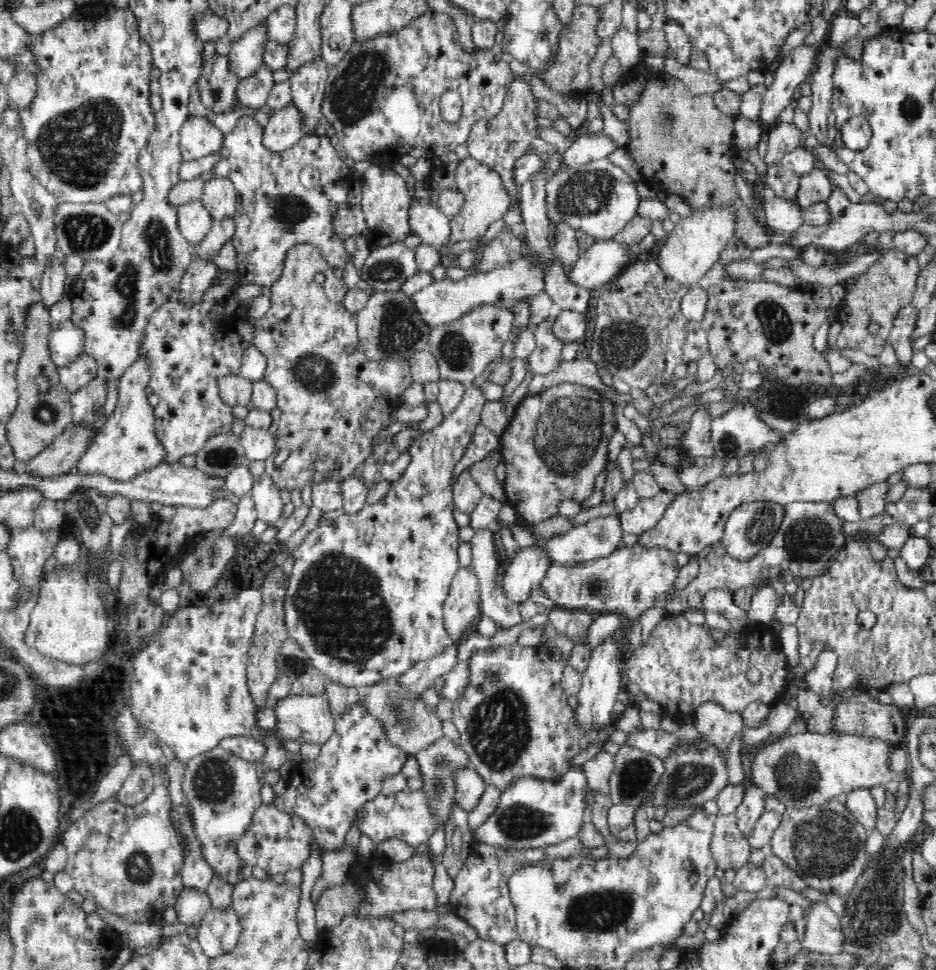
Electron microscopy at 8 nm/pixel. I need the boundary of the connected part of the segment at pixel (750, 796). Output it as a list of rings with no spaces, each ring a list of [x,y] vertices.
[[[745,784],[742,802],[736,807],[737,827],[742,832],[744,838],[754,830],[754,825],[760,815],[765,811],[766,793],[754,784]]]

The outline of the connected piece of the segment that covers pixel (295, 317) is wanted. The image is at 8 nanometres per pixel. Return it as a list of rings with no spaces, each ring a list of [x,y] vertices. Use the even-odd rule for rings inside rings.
[[[298,244],[296,247],[290,248],[288,256],[286,256],[284,270],[282,276],[278,278],[277,282],[271,286],[272,295],[270,296],[270,308],[256,322],[256,338],[254,338],[254,346],[258,347],[258,350],[266,357],[267,365],[265,368],[265,379],[274,387],[277,394],[277,406],[280,408],[280,417],[278,422],[277,432],[274,434],[276,439],[277,452],[280,450],[288,450],[288,458],[280,464],[276,464],[276,454],[272,455],[269,459],[265,460],[265,472],[269,474],[272,481],[281,490],[287,490],[292,492],[298,490],[302,492],[305,486],[312,486],[318,479],[332,479],[342,481],[350,476],[354,476],[355,470],[359,464],[361,464],[372,452],[372,440],[378,436],[378,432],[382,428],[386,428],[392,424],[392,411],[396,410],[399,404],[401,404],[401,398],[399,396],[402,391],[414,381],[408,360],[388,360],[380,362],[372,362],[368,360],[364,354],[362,354],[355,346],[357,345],[357,315],[351,313],[344,305],[343,298],[348,292],[347,285],[342,279],[338,278],[334,274],[335,267],[330,266],[328,261],[322,256],[321,252],[318,252],[317,248],[314,248],[312,244]],[[316,273],[324,274],[324,282],[317,283],[314,279]]]

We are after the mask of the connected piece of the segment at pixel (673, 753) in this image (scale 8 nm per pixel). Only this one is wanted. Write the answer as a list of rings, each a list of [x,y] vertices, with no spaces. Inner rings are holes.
[[[698,737],[693,741],[678,741],[671,751],[661,759],[664,762],[664,774],[660,776],[658,782],[654,785],[652,792],[652,806],[660,808],[664,806],[666,810],[670,810],[672,806],[678,808],[696,808],[701,806],[708,800],[716,800],[717,794],[728,784],[728,762],[727,752],[719,749],[712,741],[707,741],[703,737]]]

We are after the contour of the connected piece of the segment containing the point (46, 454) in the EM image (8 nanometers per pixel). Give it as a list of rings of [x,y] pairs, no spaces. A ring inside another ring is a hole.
[[[70,424],[66,431],[26,463],[26,471],[40,479],[50,479],[74,471],[80,457],[86,452],[94,432],[92,428]]]

